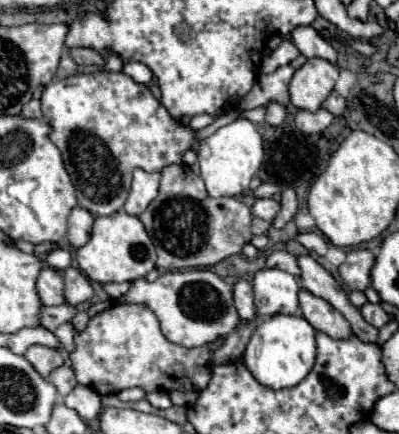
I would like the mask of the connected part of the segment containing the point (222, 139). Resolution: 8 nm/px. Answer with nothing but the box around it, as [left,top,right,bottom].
[198,119,264,197]

